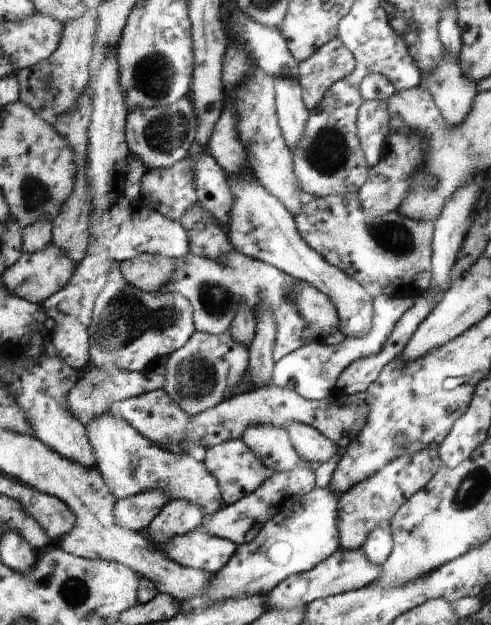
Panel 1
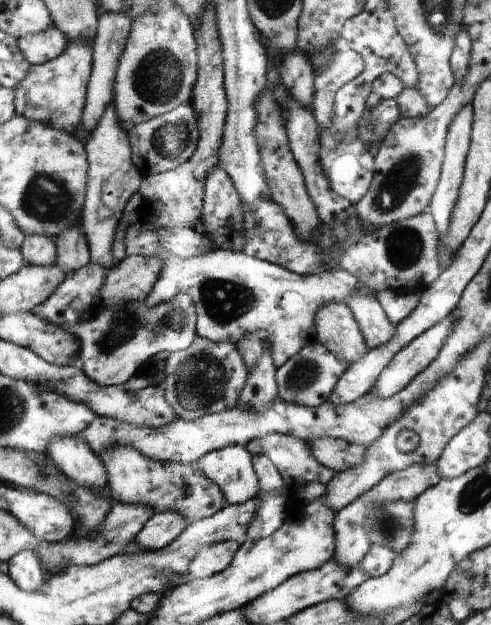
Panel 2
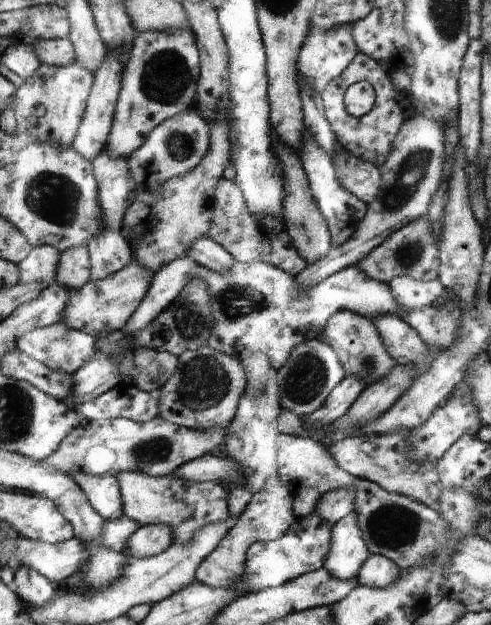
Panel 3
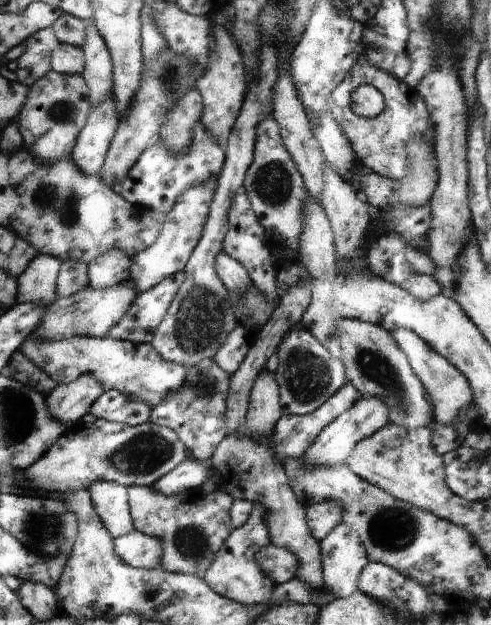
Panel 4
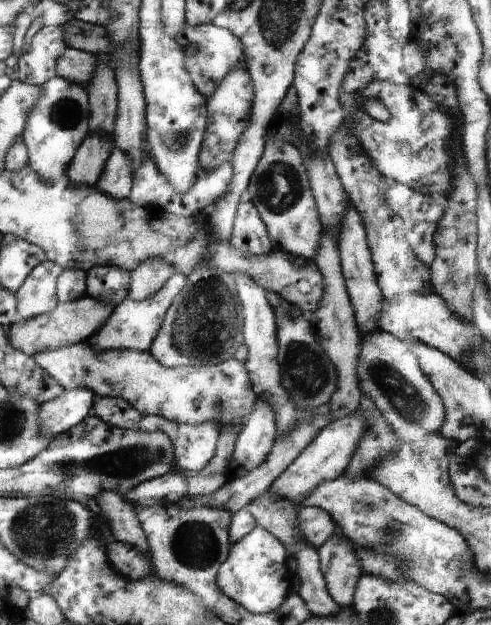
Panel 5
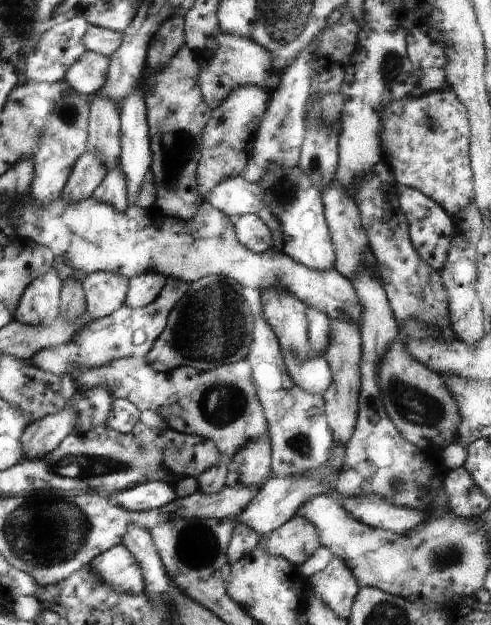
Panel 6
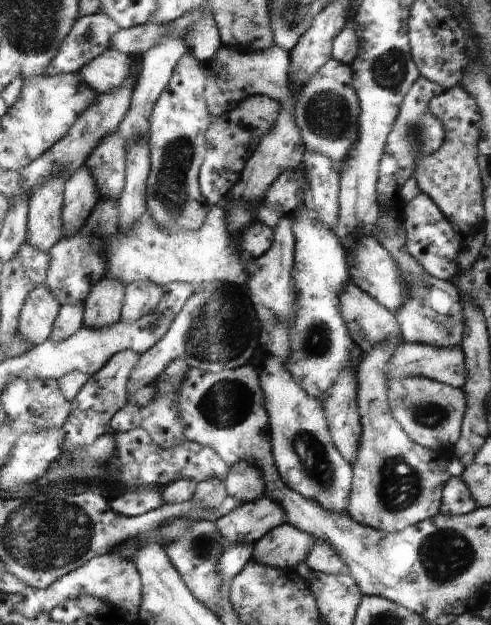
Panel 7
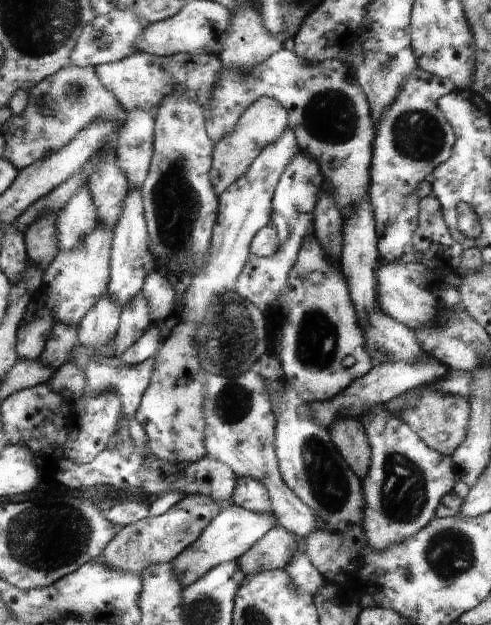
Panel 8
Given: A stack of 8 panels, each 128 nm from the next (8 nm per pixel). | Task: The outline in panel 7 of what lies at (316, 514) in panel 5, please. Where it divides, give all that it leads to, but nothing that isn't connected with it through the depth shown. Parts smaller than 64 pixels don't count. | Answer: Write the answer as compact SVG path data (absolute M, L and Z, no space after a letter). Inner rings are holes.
M286 522L253 545L252 559L276 568L298 567L308 558L313 543L310 534Z

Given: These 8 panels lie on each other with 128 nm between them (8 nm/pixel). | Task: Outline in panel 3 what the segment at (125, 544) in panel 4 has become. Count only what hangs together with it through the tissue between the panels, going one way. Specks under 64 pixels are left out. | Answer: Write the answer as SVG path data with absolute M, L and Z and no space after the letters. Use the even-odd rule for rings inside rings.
M168 525L138 526L122 550L128 557L153 557L164 552L174 540L173 529Z

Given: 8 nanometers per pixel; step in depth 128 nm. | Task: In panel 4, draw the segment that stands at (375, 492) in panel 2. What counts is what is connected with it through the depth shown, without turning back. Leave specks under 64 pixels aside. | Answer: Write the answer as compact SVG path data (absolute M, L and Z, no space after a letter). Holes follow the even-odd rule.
M345 523L338 524L324 539L319 541L321 547L321 563L324 565L324 586L332 589L338 597L349 597L357 590L357 580L368 556L357 539L356 533Z

